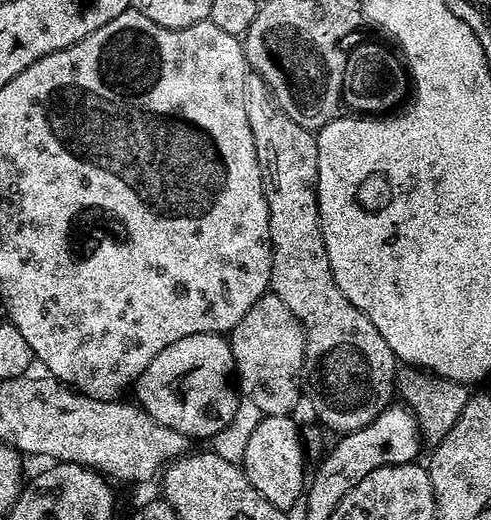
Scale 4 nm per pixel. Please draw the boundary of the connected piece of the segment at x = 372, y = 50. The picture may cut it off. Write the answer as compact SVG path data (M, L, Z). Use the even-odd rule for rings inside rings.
M358 43L350 52L345 52L344 66L341 68L342 100L351 112L382 117L401 108L407 102L408 92L412 87L408 68L405 62L391 51L382 43Z

